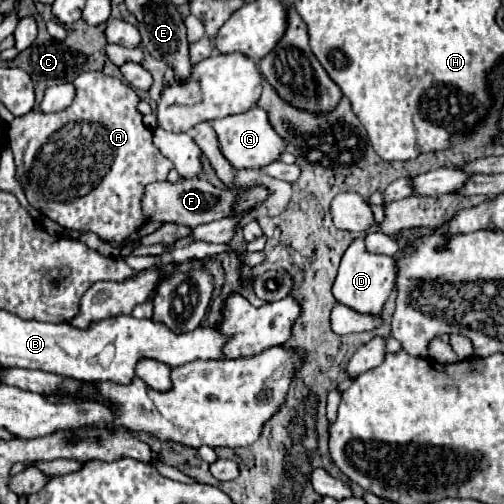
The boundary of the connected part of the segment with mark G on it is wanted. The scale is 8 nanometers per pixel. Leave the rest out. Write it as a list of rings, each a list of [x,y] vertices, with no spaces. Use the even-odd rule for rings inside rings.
[[[250,108],[248,112],[236,114],[236,116],[226,116],[220,120],[214,120],[212,126],[216,128],[218,140],[220,140],[220,150],[224,152],[226,160],[236,168],[262,168],[274,160],[280,158],[280,154],[286,150],[286,140],[276,134],[272,124],[268,122],[268,112],[264,108]]]

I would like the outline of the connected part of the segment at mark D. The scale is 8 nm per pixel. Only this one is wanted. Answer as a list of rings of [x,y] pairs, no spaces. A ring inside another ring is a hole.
[[[356,238],[342,256],[332,294],[340,304],[356,312],[380,314],[394,284],[396,284],[396,260],[392,256],[380,256],[380,254],[368,252],[364,238]]]

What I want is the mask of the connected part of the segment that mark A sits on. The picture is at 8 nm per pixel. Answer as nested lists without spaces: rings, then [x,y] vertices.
[[[84,72],[80,74],[76,80],[74,80],[74,102],[60,110],[60,112],[54,112],[54,114],[40,114],[36,110],[28,112],[26,116],[18,116],[14,118],[10,124],[8,124],[8,144],[14,152],[14,158],[16,158],[16,168],[18,168],[18,180],[22,184],[22,190],[30,202],[32,208],[36,208],[38,212],[42,212],[44,216],[52,218],[54,222],[58,222],[62,228],[68,228],[68,230],[84,230],[84,232],[94,232],[98,234],[100,238],[104,240],[116,240],[116,242],[122,242],[126,240],[132,232],[140,230],[146,222],[144,218],[144,212],[142,212],[142,196],[144,196],[144,186],[152,184],[152,182],[164,182],[168,172],[174,168],[174,164],[160,154],[160,150],[154,146],[152,142],[152,128],[144,126],[142,122],[142,114],[138,112],[138,102],[140,98],[136,96],[136,92],[126,86],[122,80],[118,78],[112,78],[112,76],[106,76],[104,72]]]

